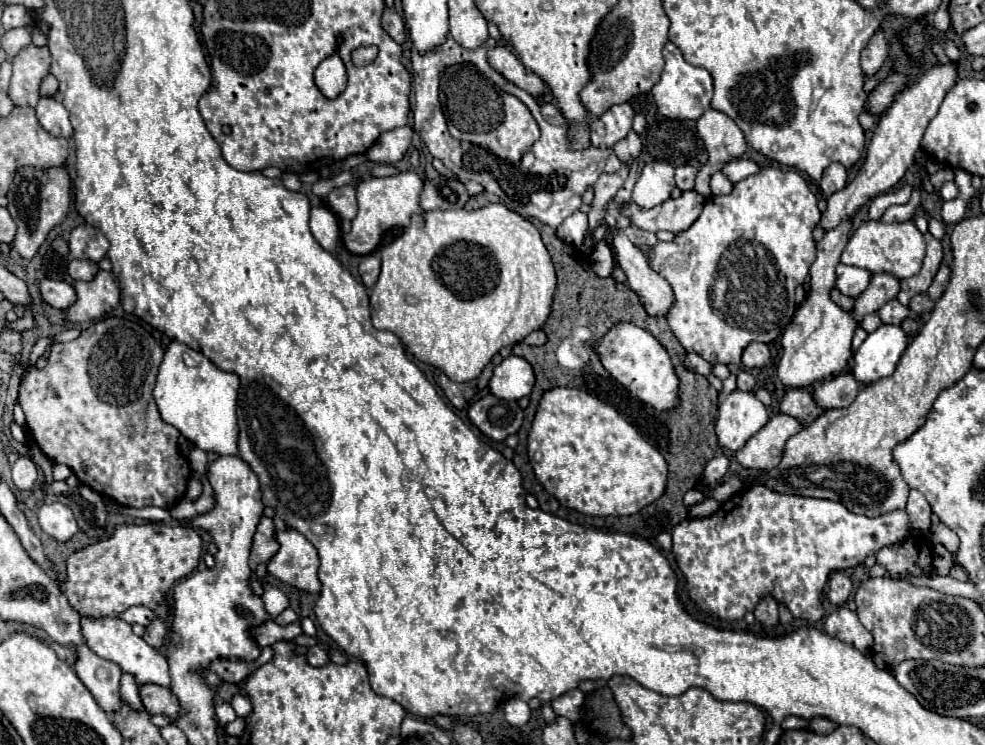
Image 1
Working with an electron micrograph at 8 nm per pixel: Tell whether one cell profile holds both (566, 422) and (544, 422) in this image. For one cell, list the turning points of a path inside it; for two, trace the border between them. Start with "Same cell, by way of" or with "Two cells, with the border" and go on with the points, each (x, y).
Same cell, by way of (555, 422)

